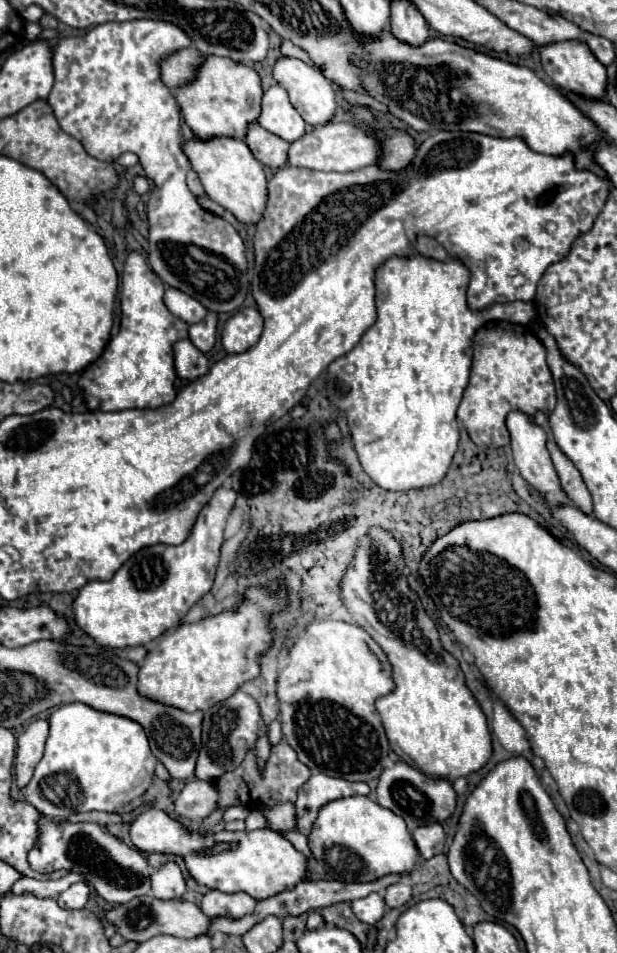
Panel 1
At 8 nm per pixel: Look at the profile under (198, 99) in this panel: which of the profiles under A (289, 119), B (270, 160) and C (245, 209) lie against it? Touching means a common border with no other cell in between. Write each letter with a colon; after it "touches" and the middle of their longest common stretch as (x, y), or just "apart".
A: touches (261, 106)
B: touches (248, 129)
C: touches (219, 137)

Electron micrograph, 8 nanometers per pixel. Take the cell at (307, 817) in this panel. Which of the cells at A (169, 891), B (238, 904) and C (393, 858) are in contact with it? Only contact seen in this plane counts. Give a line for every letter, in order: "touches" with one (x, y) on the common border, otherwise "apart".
A: apart
B: apart
C: touches (332, 801)

